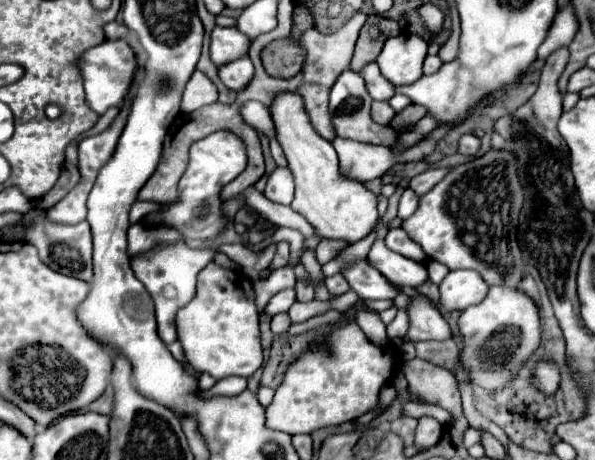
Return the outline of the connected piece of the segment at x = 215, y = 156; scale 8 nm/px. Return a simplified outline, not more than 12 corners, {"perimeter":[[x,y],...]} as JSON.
{"perimeter":[[219,130],[197,140],[179,198],[149,212],[145,228],[191,240],[229,224],[221,188],[247,164],[245,142]]}

